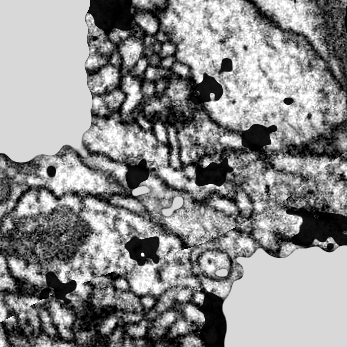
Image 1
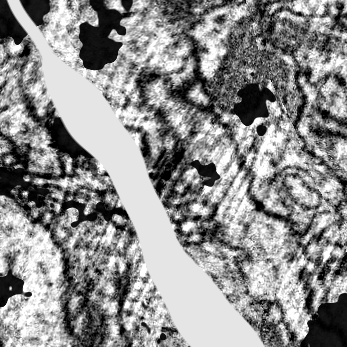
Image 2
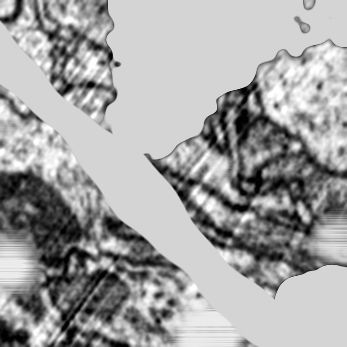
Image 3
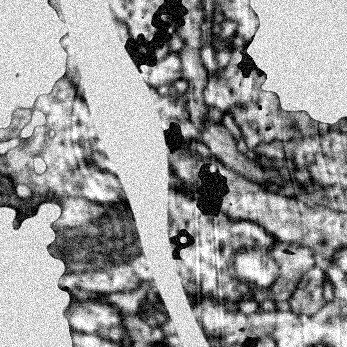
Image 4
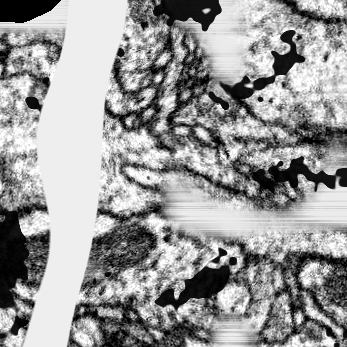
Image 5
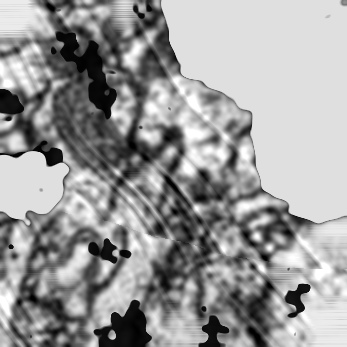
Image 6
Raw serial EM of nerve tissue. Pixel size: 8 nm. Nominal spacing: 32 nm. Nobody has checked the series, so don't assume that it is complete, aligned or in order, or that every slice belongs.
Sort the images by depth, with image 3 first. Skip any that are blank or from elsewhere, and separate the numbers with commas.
3, 1, 5, 4, 6, 2

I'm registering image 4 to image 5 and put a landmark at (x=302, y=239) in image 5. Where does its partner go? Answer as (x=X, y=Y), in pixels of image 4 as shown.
(x=334, y=227)

